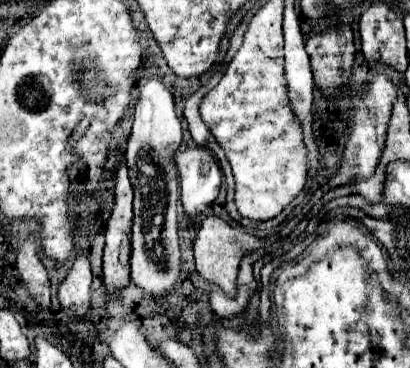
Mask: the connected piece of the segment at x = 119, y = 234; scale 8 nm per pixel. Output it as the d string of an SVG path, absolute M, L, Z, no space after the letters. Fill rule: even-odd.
M122 161L116 169L114 179L114 207L106 223L106 245L104 245L104 283L108 289L120 289L130 283L130 227L132 227L132 185L128 181L128 167Z

